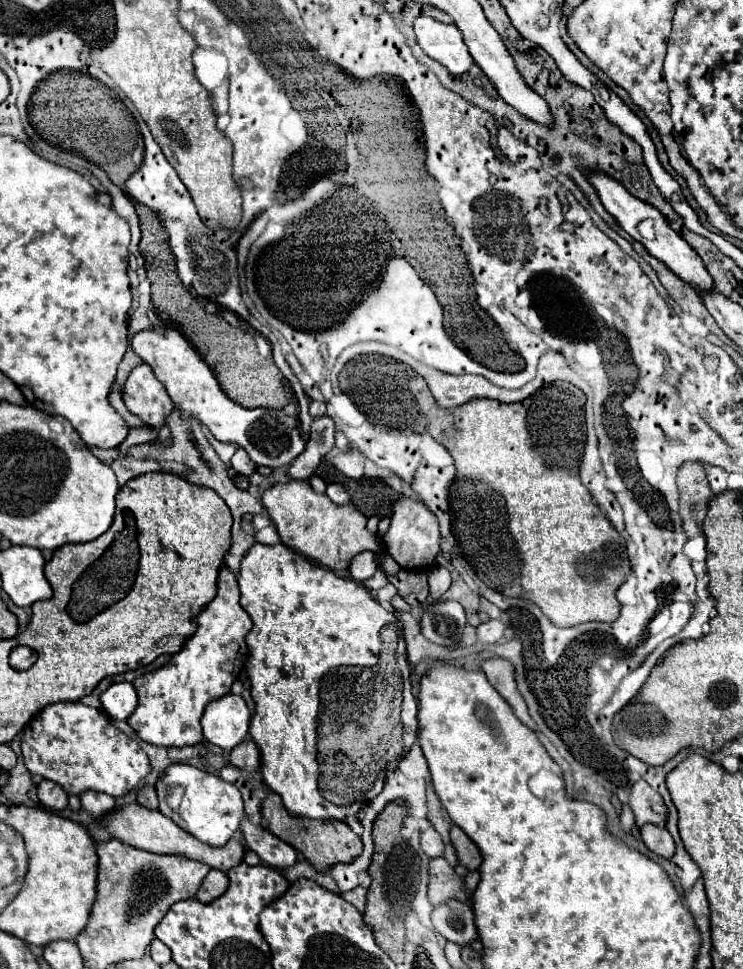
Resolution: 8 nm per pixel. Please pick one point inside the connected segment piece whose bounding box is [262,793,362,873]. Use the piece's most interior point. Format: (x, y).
(324, 844)

